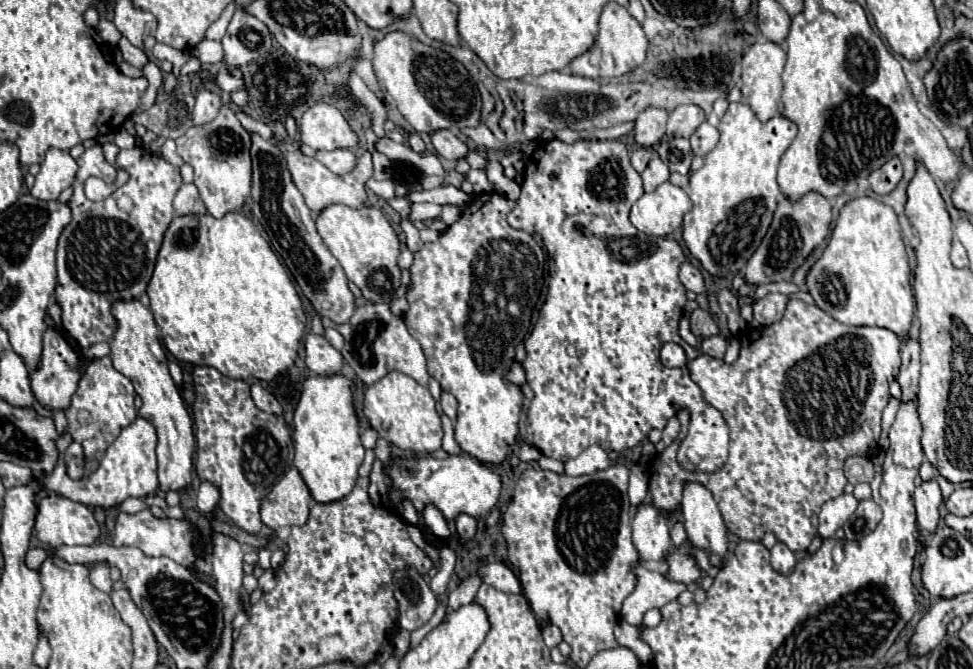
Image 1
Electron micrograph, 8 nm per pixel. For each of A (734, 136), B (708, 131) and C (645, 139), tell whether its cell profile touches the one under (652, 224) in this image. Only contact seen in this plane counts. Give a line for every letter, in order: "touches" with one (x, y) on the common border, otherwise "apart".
A: touches (687, 211)
B: apart
C: apart

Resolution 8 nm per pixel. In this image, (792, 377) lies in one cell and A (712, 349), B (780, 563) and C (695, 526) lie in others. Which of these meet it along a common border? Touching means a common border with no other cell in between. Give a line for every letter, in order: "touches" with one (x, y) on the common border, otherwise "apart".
A: touches (711, 355)
B: touches (788, 547)
C: touches (712, 497)

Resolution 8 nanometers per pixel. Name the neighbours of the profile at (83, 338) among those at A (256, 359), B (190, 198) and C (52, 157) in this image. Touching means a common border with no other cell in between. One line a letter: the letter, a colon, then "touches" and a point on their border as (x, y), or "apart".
A: touches (157, 253)
B: touches (174, 198)
C: touches (76, 172)

